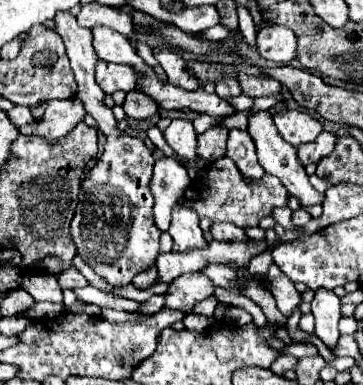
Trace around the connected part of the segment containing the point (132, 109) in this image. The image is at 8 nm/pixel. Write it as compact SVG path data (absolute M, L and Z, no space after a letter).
M131 91L131 93L127 93L127 99L123 103L123 109L125 109L127 117L149 119L151 115L155 115L159 111L159 105L151 97L147 97L145 93Z

